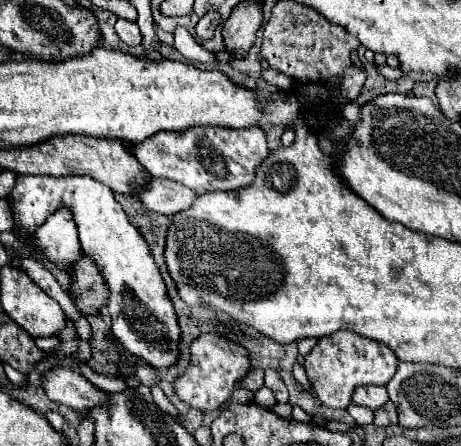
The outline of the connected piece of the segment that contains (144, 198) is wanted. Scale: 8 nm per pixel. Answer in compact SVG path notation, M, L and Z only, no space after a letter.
M152 179L150 185L138 195L138 199L152 211L172 217L186 211L196 199L196 191L170 179Z

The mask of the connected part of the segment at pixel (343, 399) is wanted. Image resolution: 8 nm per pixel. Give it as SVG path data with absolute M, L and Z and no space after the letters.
M336 331L320 337L318 345L306 355L306 375L312 381L312 389L320 403L330 409L346 409L352 403L352 393L360 385L386 385L396 373L398 359L390 347L378 341L370 341L352 331Z

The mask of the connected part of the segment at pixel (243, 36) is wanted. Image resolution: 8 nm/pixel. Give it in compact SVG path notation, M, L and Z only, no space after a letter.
M244 1L228 17L222 27L224 47L232 59L244 59L256 39L256 31L262 25L262 5L256 1Z

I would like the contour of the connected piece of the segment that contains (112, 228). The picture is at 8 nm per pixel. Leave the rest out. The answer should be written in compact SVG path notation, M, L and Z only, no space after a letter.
M22 175L18 177L12 193L8 195L10 207L12 207L12 219L16 225L16 235L26 241L28 233L34 233L50 213L54 213L58 207L68 205L74 213L74 221L78 225L80 233L80 243L82 251L90 257L94 257L96 265L100 267L104 279L108 281L110 287L110 303L108 311L112 317L112 333L126 345L126 349L142 359L144 363L152 367L172 367L178 361L180 355L180 327L178 327L178 315L174 311L174 305L168 297L166 283L160 275L160 269L140 235L140 231L128 221L126 213L122 211L120 203L114 199L112 189L106 185L90 179L90 177L78 177L78 175L68 175L68 177L52 177L52 175Z

